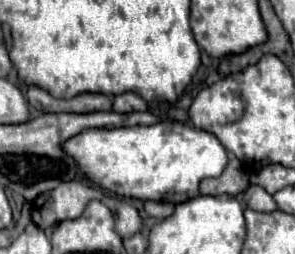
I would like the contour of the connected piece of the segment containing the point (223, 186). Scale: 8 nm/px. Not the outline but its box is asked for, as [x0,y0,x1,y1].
[201,156,249,196]

